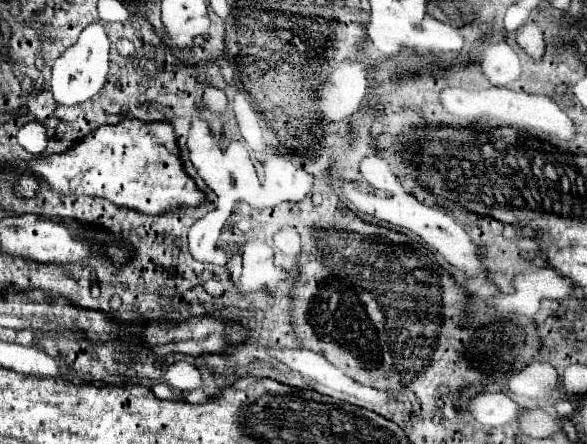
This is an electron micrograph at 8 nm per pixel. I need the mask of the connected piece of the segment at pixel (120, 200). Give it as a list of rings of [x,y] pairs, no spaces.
[[[123,119],[115,125],[101,125],[87,137],[75,141],[65,153],[53,153],[47,157],[35,157],[29,163],[17,161],[17,167],[29,167],[29,171],[37,177],[41,177],[53,191],[63,195],[77,195],[77,197],[99,197],[105,199],[117,207],[125,207],[149,217],[163,215],[167,209],[179,209],[179,207],[199,207],[207,201],[207,195],[197,187],[195,179],[191,179],[185,169],[179,155],[179,145],[175,139],[173,125],[167,121],[139,121],[139,119]]]

